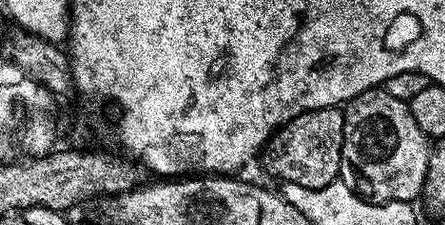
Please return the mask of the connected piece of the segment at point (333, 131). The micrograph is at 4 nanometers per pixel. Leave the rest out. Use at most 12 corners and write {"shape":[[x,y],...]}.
{"shape":[[298,114],[263,149],[277,182],[320,189],[340,174],[344,129]]}

